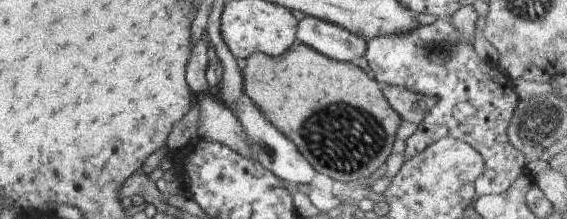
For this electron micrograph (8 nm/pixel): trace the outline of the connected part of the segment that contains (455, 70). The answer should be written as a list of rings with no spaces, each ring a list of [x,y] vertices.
[[[438,18],[429,25],[419,25],[406,33],[386,34],[373,37],[367,43],[363,55],[379,84],[402,86],[413,92],[418,92],[430,100],[430,109],[426,117],[417,124],[417,130],[405,142],[403,152],[405,161],[412,159],[417,153],[422,153],[430,144],[440,138],[450,136],[468,143],[483,157],[485,163],[484,179],[490,179],[486,187],[490,193],[504,193],[514,180],[526,171],[527,159],[509,140],[507,129],[514,115],[519,96],[515,92],[515,80],[499,65],[489,60],[482,60],[470,42],[461,40],[461,35],[451,19]]]

